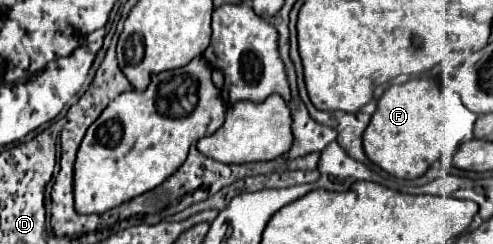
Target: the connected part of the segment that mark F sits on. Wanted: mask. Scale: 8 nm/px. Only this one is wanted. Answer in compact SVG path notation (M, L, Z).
M455 50L443 60L443 86L433 78L413 78L405 84L393 84L381 94L377 110L363 134L363 150L375 166L395 178L413 180L423 176L435 160L453 158L463 140L473 140L477 114L467 110L455 94L459 94L455 90L455 78L459 76L465 60L471 56L462 53Z

